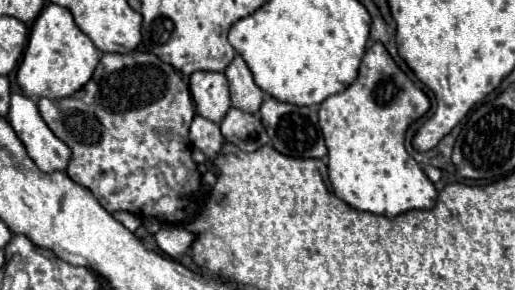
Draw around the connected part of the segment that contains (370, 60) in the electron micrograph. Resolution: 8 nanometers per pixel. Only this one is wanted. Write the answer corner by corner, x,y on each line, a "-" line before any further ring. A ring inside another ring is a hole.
373,42
359,66
357,80
341,94
329,96
319,106
319,124
327,144
327,166
329,166
329,182
333,194
343,202
353,206
355,210
381,214
387,218
399,216
407,210
425,210
433,208
437,202
437,190
433,182
423,174
419,164
407,154
403,140
407,128
429,110
429,98
423,90
419,90
393,62
389,52
381,42

